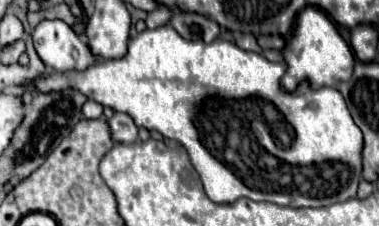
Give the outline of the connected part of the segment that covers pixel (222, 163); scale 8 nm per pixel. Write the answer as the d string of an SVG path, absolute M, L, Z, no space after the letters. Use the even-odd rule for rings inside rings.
M163 25L157 29L145 29L141 31L135 39L129 41L129 51L125 57L121 59L109 59L109 61L99 61L83 71L47 71L43 73L39 79L35 79L33 83L21 85L23 91L39 91L39 93L61 93L65 89L77 89L79 93L83 93L85 97L91 97L93 101L111 107L113 111L123 111L127 115L133 117L133 121L137 123L137 127L145 127L149 131L157 131L161 133L165 139L177 141L181 143L189 157L191 163L195 167L195 171L199 173L205 193L209 195L211 201L215 203L235 203L239 197L247 197L253 201L269 201L275 205L283 205L283 207L325 207L325 205L333 205L333 203L343 203L347 199L353 199L357 195L357 187L359 181L363 181L363 163L361 163L361 153L363 153L363 133L361 129L355 125L345 99L341 97L341 93L333 87L323 87L323 89L309 89L305 83L295 91L295 93L283 93L279 87L279 79L285 73L285 63L271 63L265 57L261 57L259 53L253 51L245 51L239 49L235 43L225 41L225 39L217 39L213 43L203 43L203 41L187 41L183 39L171 25Z

